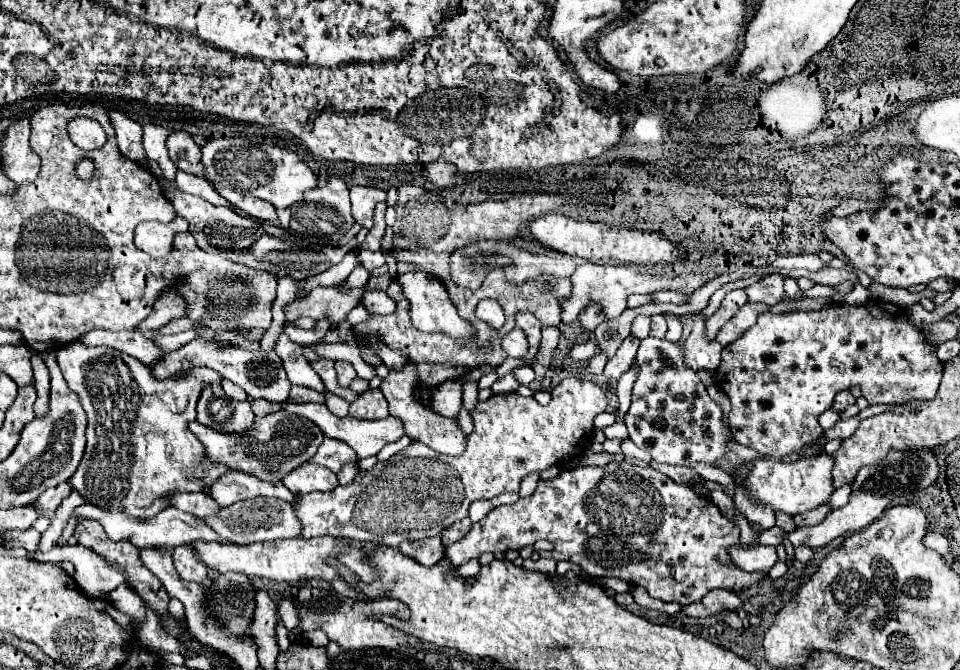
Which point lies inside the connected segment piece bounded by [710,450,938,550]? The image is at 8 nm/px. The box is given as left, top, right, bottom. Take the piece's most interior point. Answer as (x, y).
(873, 490)

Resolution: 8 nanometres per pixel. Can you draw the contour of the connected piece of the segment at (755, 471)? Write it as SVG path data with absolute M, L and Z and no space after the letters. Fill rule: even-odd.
M826 452L814 456L814 458L802 458L796 462L782 462L774 458L754 458L752 462L738 464L730 474L736 480L740 488L744 488L744 494L750 502L770 506L774 512L784 512L784 514L802 514L806 510L814 510L820 504L828 502L830 494L834 492L832 488L832 456ZM746 468L748 476L742 478L740 470Z

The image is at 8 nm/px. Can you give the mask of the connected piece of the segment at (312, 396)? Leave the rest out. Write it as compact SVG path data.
M292 386L290 400L292 402L324 402L324 394L310 390L310 388L304 388L304 386Z

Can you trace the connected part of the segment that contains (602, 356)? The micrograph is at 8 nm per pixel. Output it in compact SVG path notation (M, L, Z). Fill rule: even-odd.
M601 352L596 357L590 359L590 363L584 372L590 374L601 374L608 359L605 353Z

